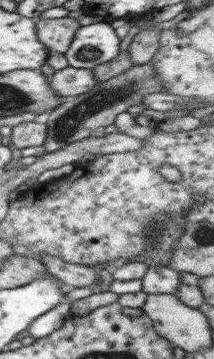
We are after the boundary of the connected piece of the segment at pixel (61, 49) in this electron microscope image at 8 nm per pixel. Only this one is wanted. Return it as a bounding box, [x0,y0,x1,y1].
[37,17,79,55]

